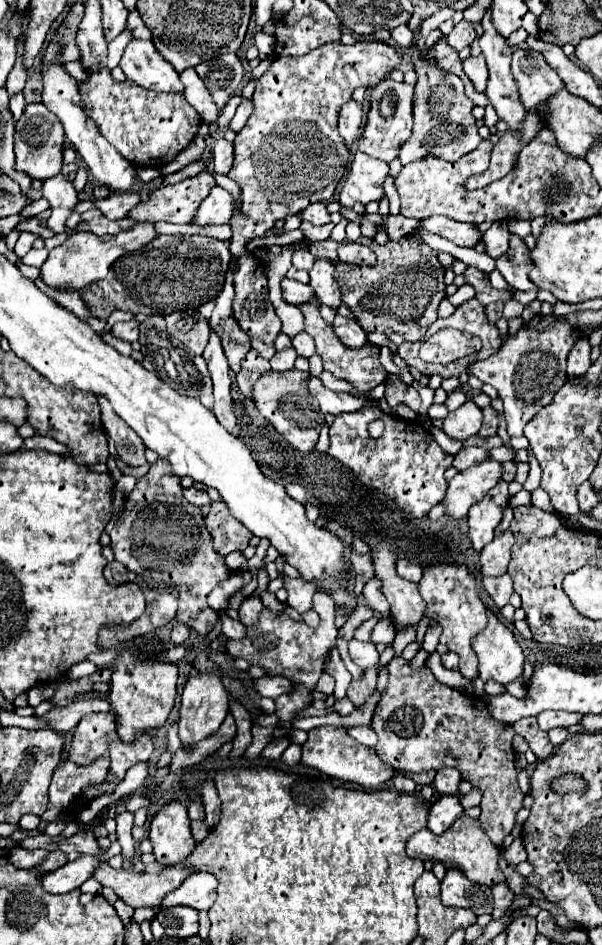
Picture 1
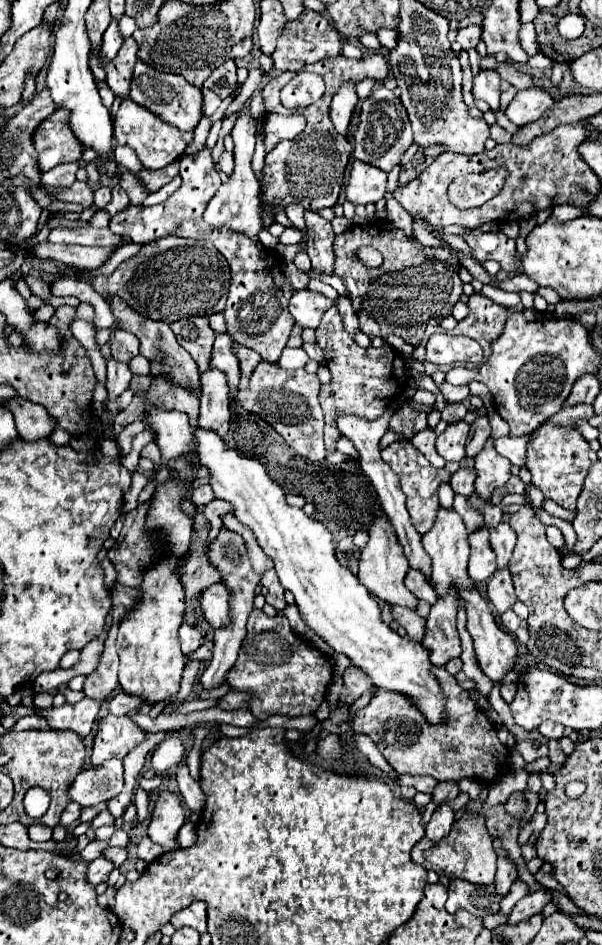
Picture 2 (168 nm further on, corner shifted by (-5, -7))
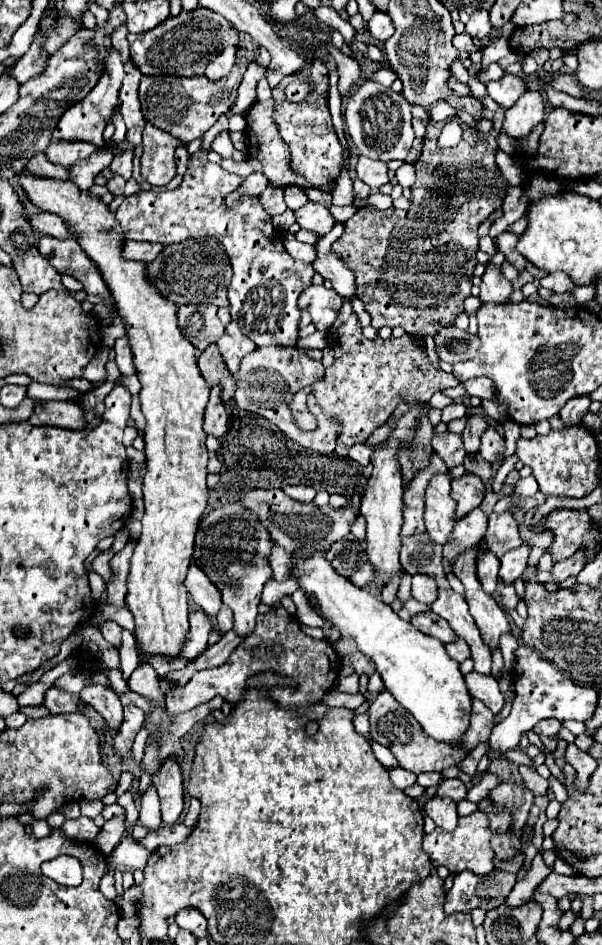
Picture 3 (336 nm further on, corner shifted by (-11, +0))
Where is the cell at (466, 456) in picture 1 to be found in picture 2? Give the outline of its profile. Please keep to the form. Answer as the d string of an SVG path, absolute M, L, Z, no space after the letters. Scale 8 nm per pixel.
M460 468L456 474L452 474L450 486L454 494L462 494L470 498L474 494L474 478L476 478L476 470L468 470L468 468Z

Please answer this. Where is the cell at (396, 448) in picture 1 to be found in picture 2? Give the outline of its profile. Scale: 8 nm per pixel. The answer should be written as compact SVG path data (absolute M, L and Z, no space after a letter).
M392 442L388 448L382 450L382 460L396 472L400 480L400 488L406 494L406 508L412 518L412 526L420 532L426 534L432 528L432 522L436 520L436 510L438 510L438 486L442 482L450 480L450 474L446 470L434 468L420 450L416 450L410 442Z

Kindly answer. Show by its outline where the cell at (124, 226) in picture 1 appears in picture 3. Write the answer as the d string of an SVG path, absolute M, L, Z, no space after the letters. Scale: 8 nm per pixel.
M42 211L38 215L32 215L30 217L30 223L32 223L32 229L34 231L40 231L44 235L50 235L50 237L56 237L56 239L76 239L74 233L66 227L64 219L58 217L58 215L52 215L48 211Z

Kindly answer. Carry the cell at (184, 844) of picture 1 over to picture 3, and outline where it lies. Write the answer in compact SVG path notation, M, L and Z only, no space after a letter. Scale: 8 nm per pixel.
M164 759L158 771L152 775L152 783L158 789L160 807L162 807L162 823L174 825L184 809L182 797L182 773L176 761Z

